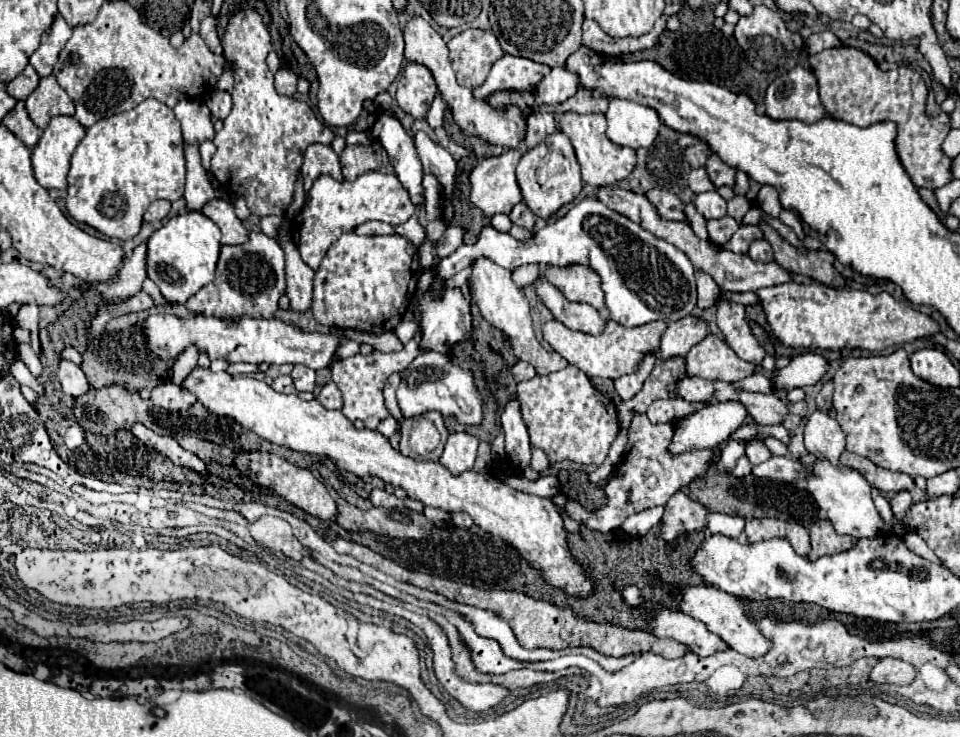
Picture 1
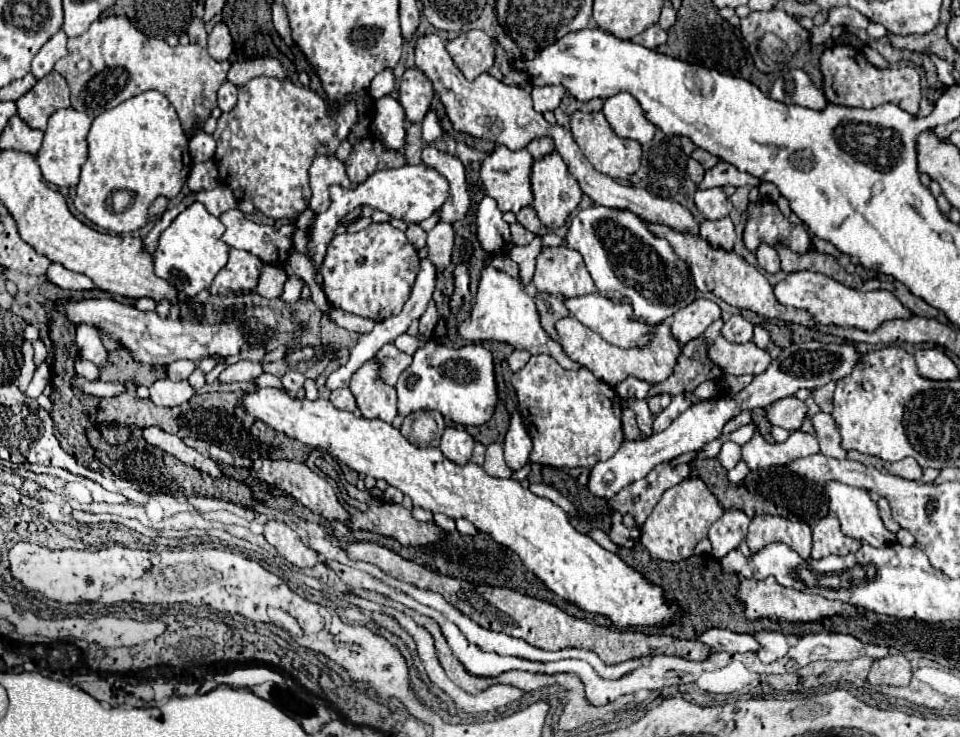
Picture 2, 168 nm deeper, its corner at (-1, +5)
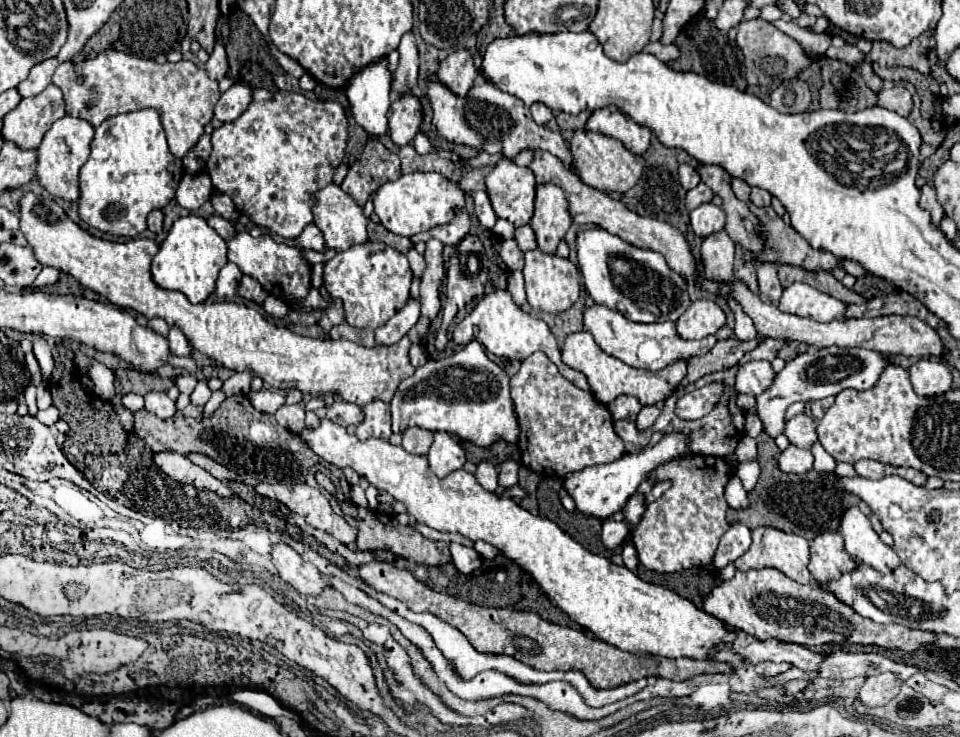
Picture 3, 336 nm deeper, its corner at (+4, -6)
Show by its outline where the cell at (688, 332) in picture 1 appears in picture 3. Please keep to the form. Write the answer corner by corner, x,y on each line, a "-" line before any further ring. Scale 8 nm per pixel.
710,299
694,301
676,321
682,339
704,339
726,325
726,313

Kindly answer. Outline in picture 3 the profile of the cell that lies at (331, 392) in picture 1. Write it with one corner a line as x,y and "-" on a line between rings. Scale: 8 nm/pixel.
336,399
334,405
328,409
326,417
332,423
338,423
342,427
348,427
348,425
360,425
364,413
362,413
362,407
352,405
352,403
346,403
342,399

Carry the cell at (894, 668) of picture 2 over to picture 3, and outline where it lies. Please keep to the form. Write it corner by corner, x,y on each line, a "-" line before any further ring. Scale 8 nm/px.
880,673
866,679
862,685
858,699
866,707
882,707
890,699
894,699
900,691
900,681
894,673

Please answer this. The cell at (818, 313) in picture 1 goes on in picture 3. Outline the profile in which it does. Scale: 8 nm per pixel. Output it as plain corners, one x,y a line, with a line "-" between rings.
794,283
784,289
780,305
784,313
792,313
798,317
808,317
820,323
828,323
834,319
844,319
846,305
828,293
822,293
806,283

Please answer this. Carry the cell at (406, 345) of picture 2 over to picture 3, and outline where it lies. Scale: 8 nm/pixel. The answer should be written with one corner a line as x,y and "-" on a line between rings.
412,345
410,347
410,361
414,367
422,367
426,361
428,361
428,355
426,355
426,349
422,345

